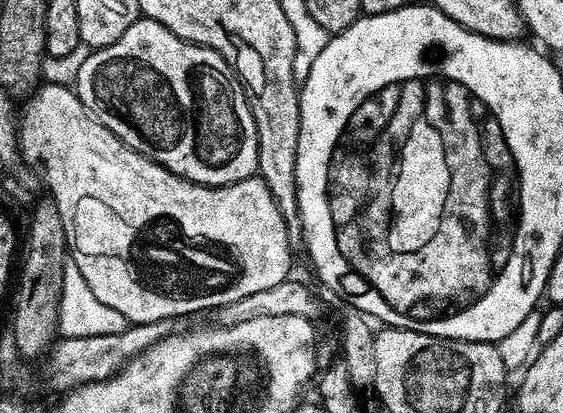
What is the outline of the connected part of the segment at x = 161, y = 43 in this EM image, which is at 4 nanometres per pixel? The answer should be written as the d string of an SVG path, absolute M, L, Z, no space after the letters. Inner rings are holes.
M142 16L115 43L88 55L77 69L76 95L123 143L200 185L230 185L257 173L257 132L249 101L229 62L214 49L179 39L163 23Z

